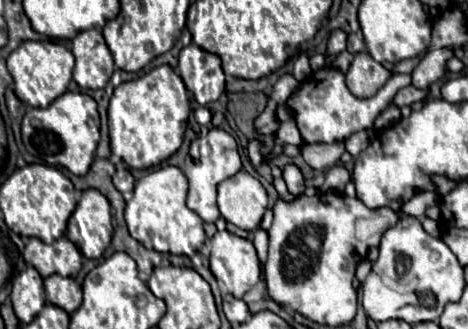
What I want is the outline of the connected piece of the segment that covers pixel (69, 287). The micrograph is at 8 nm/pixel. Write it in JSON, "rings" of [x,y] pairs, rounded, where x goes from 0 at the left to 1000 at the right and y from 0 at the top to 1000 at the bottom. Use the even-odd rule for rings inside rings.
{"rings":[[[113,833],[96,845],[96,894],[100,918],[135,936],[139,948],[156,948],[173,924],[173,869],[156,845],[139,845],[126,833]]]}

